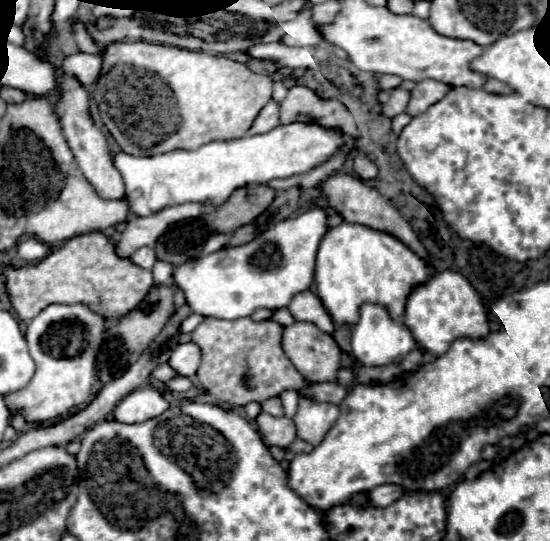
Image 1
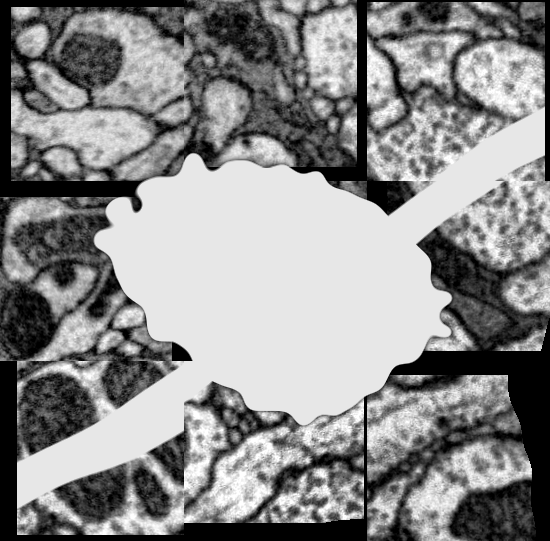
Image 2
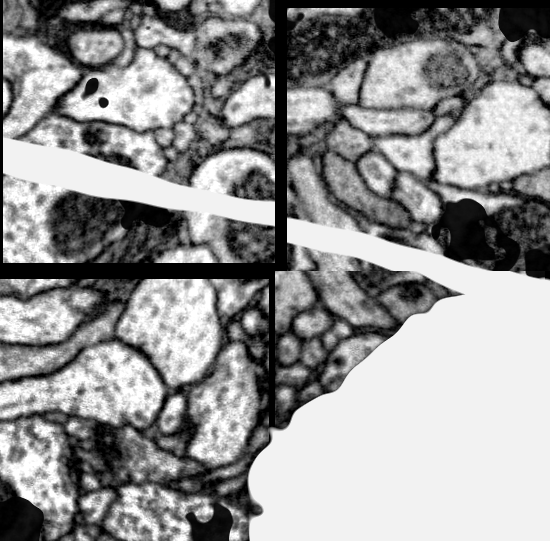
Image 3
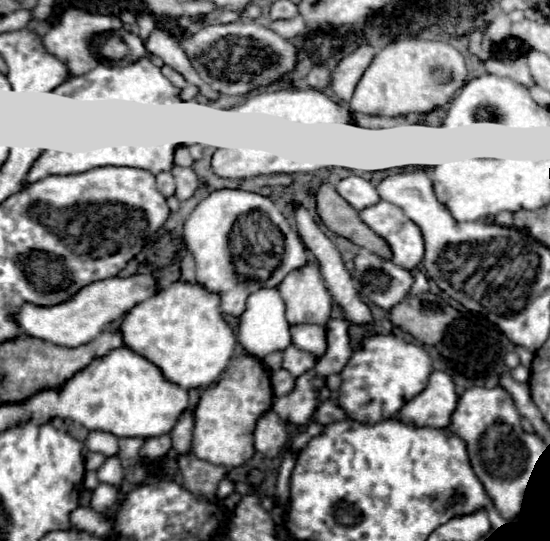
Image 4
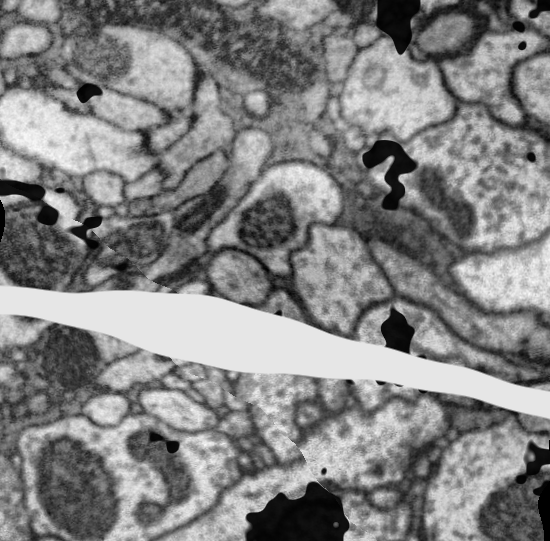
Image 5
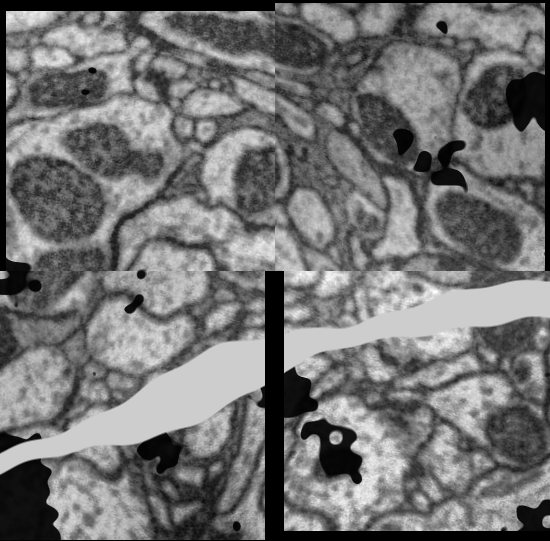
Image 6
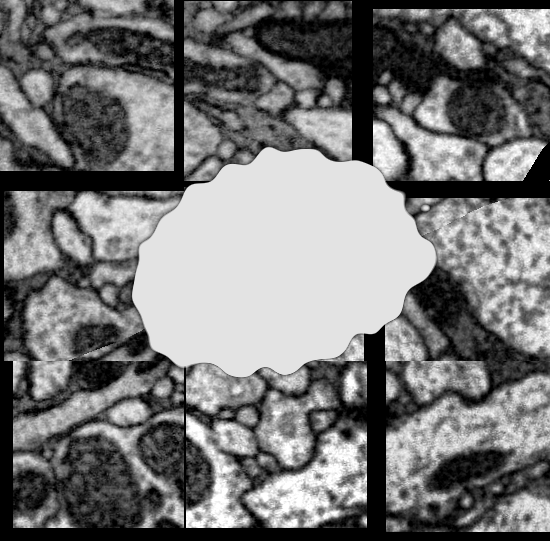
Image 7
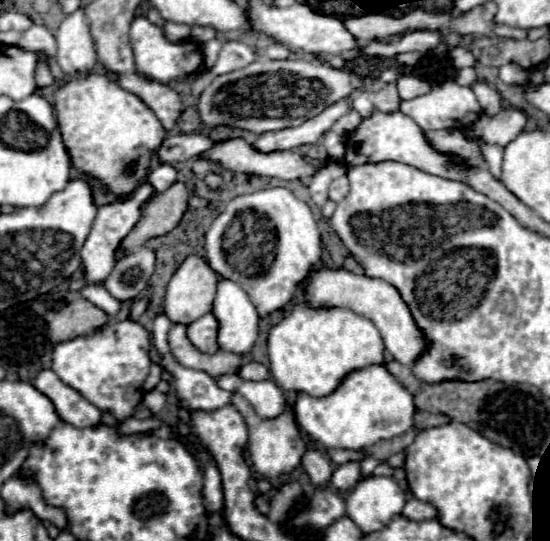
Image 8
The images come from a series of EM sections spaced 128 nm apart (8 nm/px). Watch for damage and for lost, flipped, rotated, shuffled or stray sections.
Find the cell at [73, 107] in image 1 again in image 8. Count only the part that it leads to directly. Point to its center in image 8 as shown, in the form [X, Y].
[114, 221]

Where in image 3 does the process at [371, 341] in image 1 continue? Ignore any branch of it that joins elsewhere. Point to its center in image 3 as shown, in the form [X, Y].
[170, 420]

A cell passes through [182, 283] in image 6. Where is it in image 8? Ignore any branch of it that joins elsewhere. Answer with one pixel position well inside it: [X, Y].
[311, 352]

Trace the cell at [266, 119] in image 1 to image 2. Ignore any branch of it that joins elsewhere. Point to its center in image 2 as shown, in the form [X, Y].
[180, 110]

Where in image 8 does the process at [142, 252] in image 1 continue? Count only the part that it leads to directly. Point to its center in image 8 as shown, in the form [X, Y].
[166, 176]

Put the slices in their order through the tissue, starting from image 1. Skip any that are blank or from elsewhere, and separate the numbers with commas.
1, 7, 2, 5, 3, 4, 8, 6

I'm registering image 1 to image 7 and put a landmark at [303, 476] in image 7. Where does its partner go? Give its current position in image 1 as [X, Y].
[332, 447]

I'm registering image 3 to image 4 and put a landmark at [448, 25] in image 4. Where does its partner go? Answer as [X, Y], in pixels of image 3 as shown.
[452, 25]

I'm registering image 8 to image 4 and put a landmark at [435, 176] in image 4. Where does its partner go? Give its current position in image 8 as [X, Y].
[71, 168]

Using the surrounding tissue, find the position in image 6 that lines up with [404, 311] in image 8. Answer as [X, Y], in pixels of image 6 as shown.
[105, 234]

